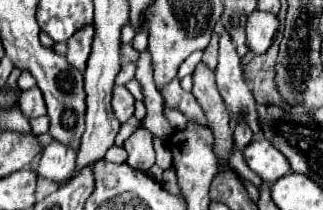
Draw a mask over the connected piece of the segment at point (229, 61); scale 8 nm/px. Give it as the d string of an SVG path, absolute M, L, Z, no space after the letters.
M224 30L220 36L220 56L218 56L218 66L216 66L216 86L220 96L224 98L226 106L232 110L232 124L236 122L238 112L246 110L246 120L250 128L262 136L262 128L258 122L258 104L252 98L252 92L248 90L244 78L242 78L242 64L240 56L236 52L236 46L232 44L230 34Z

